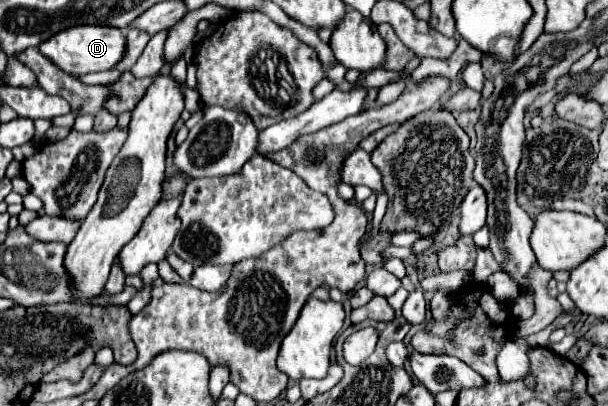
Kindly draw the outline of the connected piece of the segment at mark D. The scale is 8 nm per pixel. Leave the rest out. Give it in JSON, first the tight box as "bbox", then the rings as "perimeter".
{"bbox":[38,24,126,74],"perimeter":[[[84,24],[84,26],[72,26],[66,28],[48,40],[44,40],[38,50],[52,60],[60,70],[68,74],[90,74],[90,72],[102,72],[112,70],[114,64],[122,58],[126,46],[126,38],[122,30],[116,30],[114,26],[98,26],[98,24]]]}

